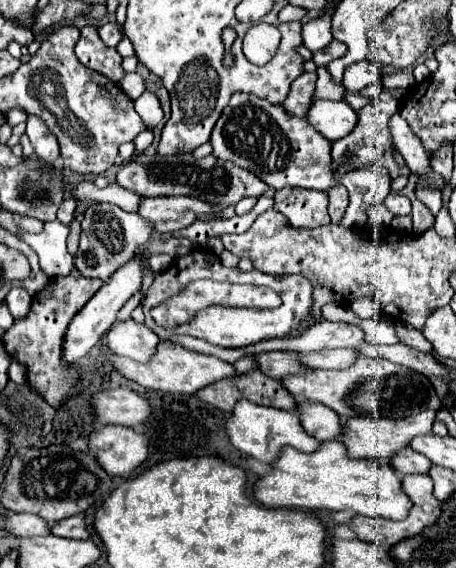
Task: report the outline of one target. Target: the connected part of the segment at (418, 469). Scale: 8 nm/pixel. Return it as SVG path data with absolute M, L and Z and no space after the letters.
M400 448L400 450L390 458L390 466L392 466L400 476L404 476L404 474L426 474L428 468L432 466L432 462L430 462L426 456L414 452L412 448Z

